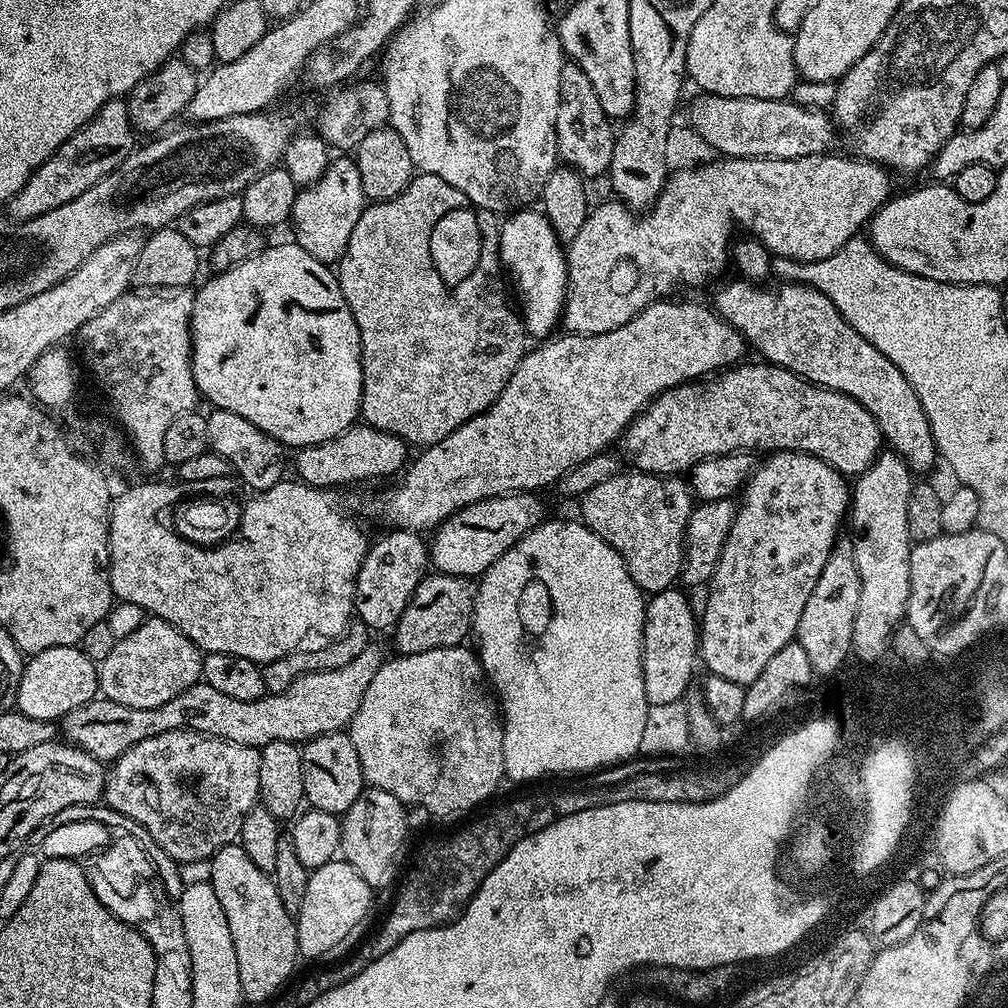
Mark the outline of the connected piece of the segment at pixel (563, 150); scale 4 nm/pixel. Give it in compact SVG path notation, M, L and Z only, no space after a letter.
M565 62L558 82L558 94L560 101L556 119L556 151L559 159L585 178L603 177L614 154L616 137L613 121L602 110L598 94L594 94L594 86L590 86L590 78L582 74L577 64Z

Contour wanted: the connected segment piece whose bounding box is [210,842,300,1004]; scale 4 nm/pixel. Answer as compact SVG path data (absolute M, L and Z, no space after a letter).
M239 842L219 848L212 855L211 862L210 883L214 894L218 894L218 902L222 902L226 926L230 926L230 938L234 938L241 997L252 1004L271 1001L281 991L279 988L291 978L300 956L293 913L282 906L275 880L250 862Z

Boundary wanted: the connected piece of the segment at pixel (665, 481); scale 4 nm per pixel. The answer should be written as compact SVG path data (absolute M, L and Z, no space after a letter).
M624 470L614 478L606 478L599 486L594 486L585 496L579 497L579 519L598 538L610 542L614 550L626 562L630 578L645 594L655 594L673 587L680 580L680 571L684 569L684 531L690 522L694 509L694 497L687 479L675 476L656 476L652 472Z

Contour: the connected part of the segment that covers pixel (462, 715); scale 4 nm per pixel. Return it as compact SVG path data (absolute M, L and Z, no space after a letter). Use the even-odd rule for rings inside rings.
M471 647L447 649L448 660L432 660L437 656L437 650L393 655L393 660L391 657L390 662L385 662L370 686L366 686L362 706L358 706L358 714L354 714L346 731L350 742L354 742L354 750L358 750L362 774L371 787L394 794L406 806L430 810L434 818L464 816L483 800L490 799L500 783L505 783L504 722L480 657ZM447 680L456 691L456 700L448 700L446 689L436 688L436 683L444 684Z

